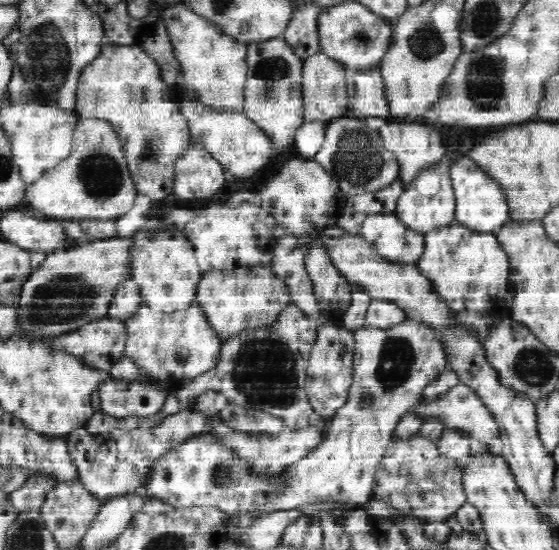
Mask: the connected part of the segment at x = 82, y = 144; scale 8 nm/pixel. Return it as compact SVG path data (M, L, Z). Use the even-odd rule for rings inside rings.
M79 117L72 130L71 145L72 152L66 158L56 162L56 166L44 170L44 174L40 174L38 180L27 185L24 202L28 202L30 208L42 210L46 216L54 216L54 218L78 218L78 220L119 218L126 214L139 192L130 174L131 170L124 156L119 134L112 125L104 119Z

